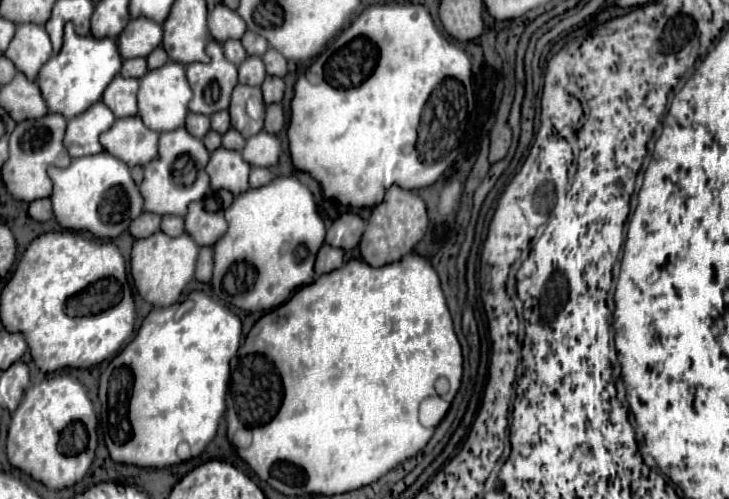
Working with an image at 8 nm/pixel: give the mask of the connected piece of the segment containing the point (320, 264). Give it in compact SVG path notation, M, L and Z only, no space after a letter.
M323 245L319 249L317 261L315 261L315 275L325 275L325 273L331 273L331 271L339 269L343 265L343 255L345 253L341 249Z

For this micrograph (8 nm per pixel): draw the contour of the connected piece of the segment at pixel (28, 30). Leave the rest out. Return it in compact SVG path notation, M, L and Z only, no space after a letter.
M35 23L19 25L9 49L5 51L5 57L15 63L17 71L35 81L43 63L51 57L51 41L45 27Z

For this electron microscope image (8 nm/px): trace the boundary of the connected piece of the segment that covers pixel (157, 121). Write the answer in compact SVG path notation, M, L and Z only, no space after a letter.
M169 61L159 69L147 71L147 75L141 77L139 93L137 93L137 103L139 103L139 117L147 127L151 127L157 133L163 131L175 131L185 125L187 117L187 103L191 99L191 87L185 77L185 65Z

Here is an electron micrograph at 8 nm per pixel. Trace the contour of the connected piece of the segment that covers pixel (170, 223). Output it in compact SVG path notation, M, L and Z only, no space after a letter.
M165 215L163 221L161 221L161 231L167 233L167 235L181 235L185 233L185 227L183 227L183 217L175 217L175 215Z

